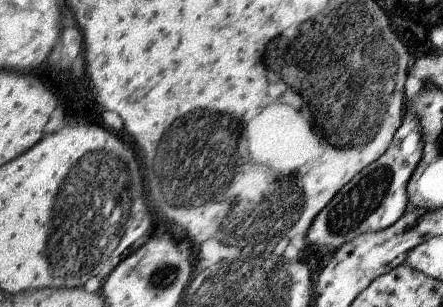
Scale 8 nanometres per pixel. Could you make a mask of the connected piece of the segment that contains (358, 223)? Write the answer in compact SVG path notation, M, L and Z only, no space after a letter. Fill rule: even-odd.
M408 111L404 114L398 131L394 133L394 139L386 153L364 167L356 177L352 177L331 203L315 217L306 235L307 242L320 247L332 245L338 249L363 233L390 228L395 224L411 207L407 185L423 159L425 145L421 118Z

